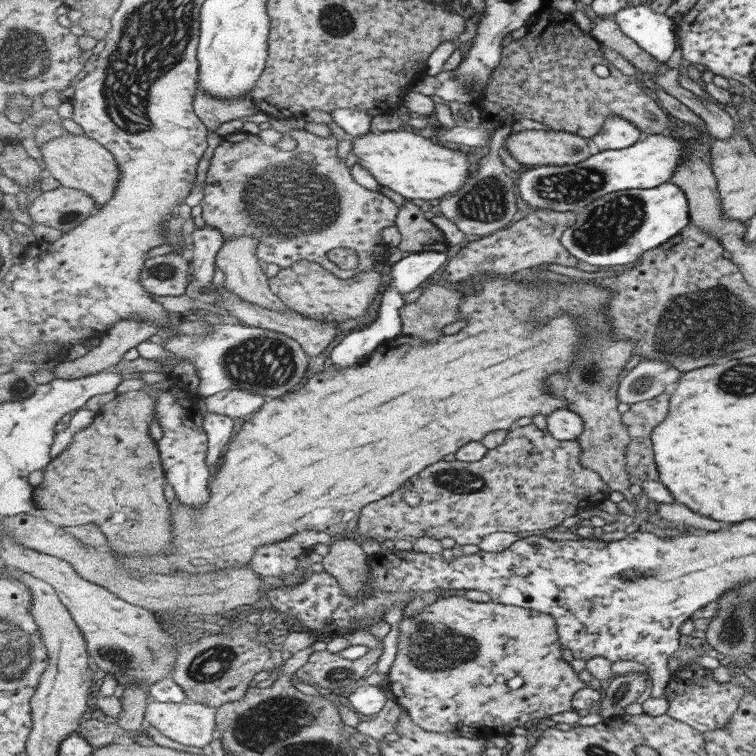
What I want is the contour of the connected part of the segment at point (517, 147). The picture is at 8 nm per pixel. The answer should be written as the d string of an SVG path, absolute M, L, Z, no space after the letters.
M522 130L513 132L504 143L509 154L526 168L540 168L541 166L568 166L579 164L591 156L587 138L571 131Z

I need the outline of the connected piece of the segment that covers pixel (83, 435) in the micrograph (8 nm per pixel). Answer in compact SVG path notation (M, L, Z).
M133 390L115 396L96 415L95 422L85 430L75 434L71 446L54 458L45 469L44 480L35 487L35 502L40 515L61 526L83 526L95 524L117 540L117 550L121 554L173 554L175 533L171 519L171 505L165 498L168 483L163 467L162 454L158 441L151 438L151 422L155 420L157 401L145 390Z

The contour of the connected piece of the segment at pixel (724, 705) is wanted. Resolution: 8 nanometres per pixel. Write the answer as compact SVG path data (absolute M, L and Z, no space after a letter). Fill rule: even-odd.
M689 662L673 675L666 691L665 698L669 703L667 714L702 733L720 730L738 709L739 700L744 696L743 690L744 688L739 688L737 684L731 684L731 681L727 684L715 682L712 670Z

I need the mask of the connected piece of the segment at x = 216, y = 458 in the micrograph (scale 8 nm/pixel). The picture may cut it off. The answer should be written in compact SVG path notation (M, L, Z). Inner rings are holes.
M207 412L204 418L204 429L208 434L207 462L211 469L225 456L225 447L233 438L233 418L229 415Z

